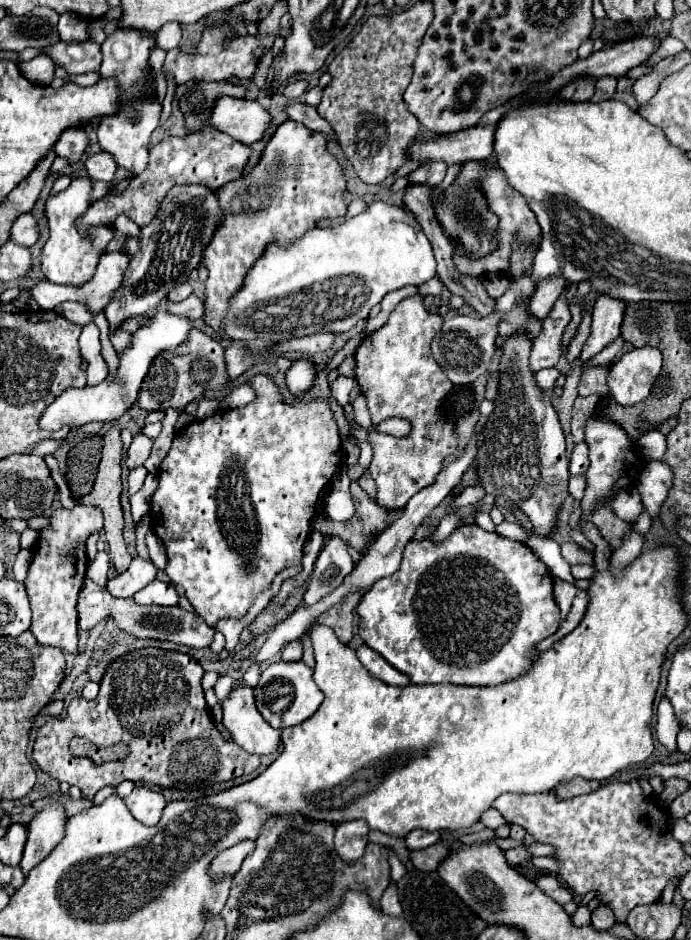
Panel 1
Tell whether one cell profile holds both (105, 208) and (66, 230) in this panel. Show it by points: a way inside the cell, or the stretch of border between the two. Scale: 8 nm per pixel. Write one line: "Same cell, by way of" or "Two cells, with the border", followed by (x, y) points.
Two cells, with the border (89, 204), (88, 210), (83, 215), (80, 215), (76, 221), (76, 227), (81, 234), (87, 235), (90, 232), (90, 227), (113, 225)

